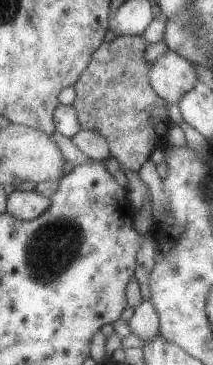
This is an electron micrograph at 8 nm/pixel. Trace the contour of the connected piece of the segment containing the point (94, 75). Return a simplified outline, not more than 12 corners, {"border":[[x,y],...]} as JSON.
{"border":[[142,35],[93,53],[73,85],[82,130],[135,174],[164,148],[167,103]]}

